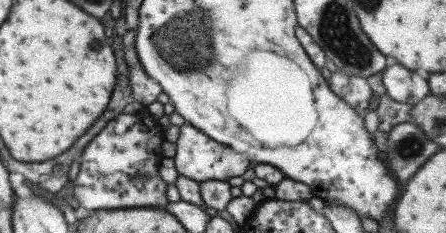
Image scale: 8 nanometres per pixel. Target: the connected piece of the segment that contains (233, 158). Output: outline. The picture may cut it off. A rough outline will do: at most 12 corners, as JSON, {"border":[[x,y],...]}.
{"border":[[180,127],[173,159],[198,183],[228,181],[251,166],[246,153]]}

